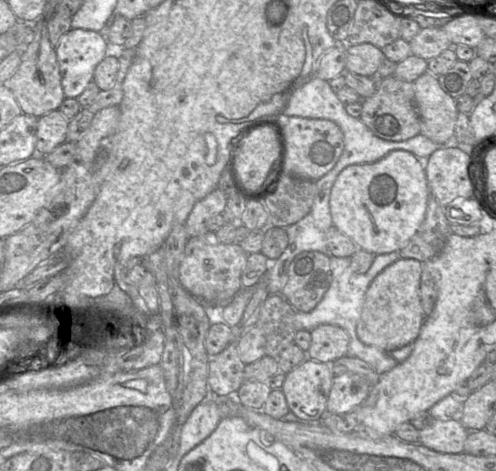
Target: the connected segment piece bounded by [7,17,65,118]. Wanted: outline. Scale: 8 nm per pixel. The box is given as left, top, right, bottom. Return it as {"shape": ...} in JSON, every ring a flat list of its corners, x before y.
{"shape":[[41,17,31,25,33,37,22,50,20,65,7,85,13,92,22,112,39,118,50,111,59,110,65,94,61,85,61,72,56,50,49,40,46,21]]}

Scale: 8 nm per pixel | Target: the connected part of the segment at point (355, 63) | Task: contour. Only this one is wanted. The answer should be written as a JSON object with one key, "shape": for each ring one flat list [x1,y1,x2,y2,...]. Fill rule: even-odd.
{"shape":[[371,43,347,46,346,70,365,76,374,76,382,60,382,49]]}

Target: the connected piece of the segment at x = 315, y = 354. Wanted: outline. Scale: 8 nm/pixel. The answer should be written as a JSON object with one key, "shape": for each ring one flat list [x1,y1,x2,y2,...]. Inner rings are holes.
{"shape":[[321,324,311,331,311,342,306,351,307,358,331,364,347,354,349,347,348,333,337,325]]}

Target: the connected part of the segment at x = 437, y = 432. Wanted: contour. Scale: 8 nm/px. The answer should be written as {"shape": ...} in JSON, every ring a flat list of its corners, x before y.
{"shape":[[459,418,447,421,434,419,430,426,420,430,418,442,440,453,458,454,464,452,469,432]]}

